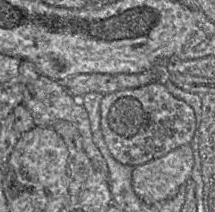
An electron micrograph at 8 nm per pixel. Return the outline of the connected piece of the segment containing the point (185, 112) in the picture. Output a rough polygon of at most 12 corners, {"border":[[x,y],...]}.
{"border":[[162,80],[105,94],[112,156],[139,166],[190,144],[193,108]]}

